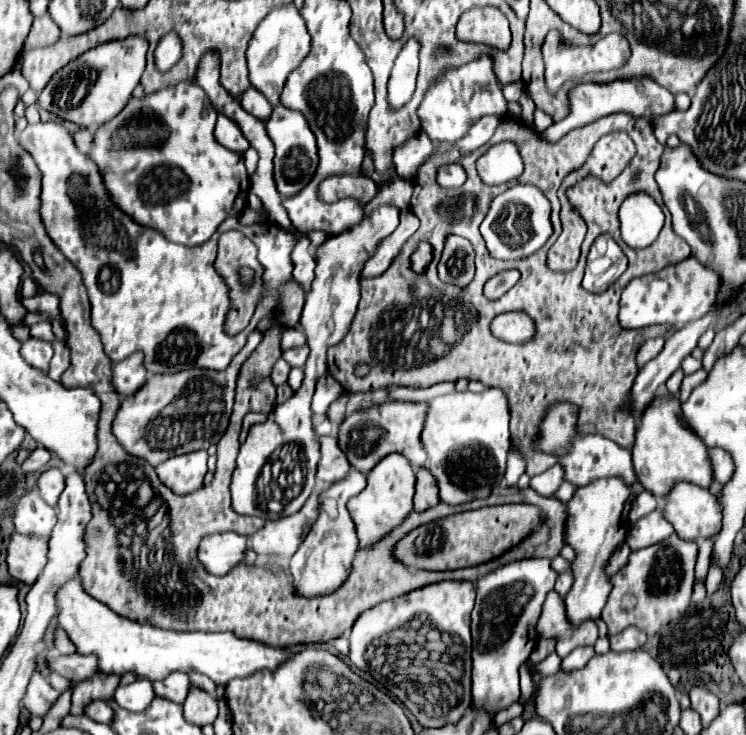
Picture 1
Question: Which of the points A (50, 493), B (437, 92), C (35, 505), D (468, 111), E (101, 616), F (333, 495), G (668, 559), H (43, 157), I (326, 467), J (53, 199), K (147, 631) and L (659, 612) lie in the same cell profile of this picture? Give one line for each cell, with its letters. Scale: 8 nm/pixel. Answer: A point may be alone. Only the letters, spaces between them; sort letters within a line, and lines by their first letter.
A
B D
C
E K
F
G L
H J
I

